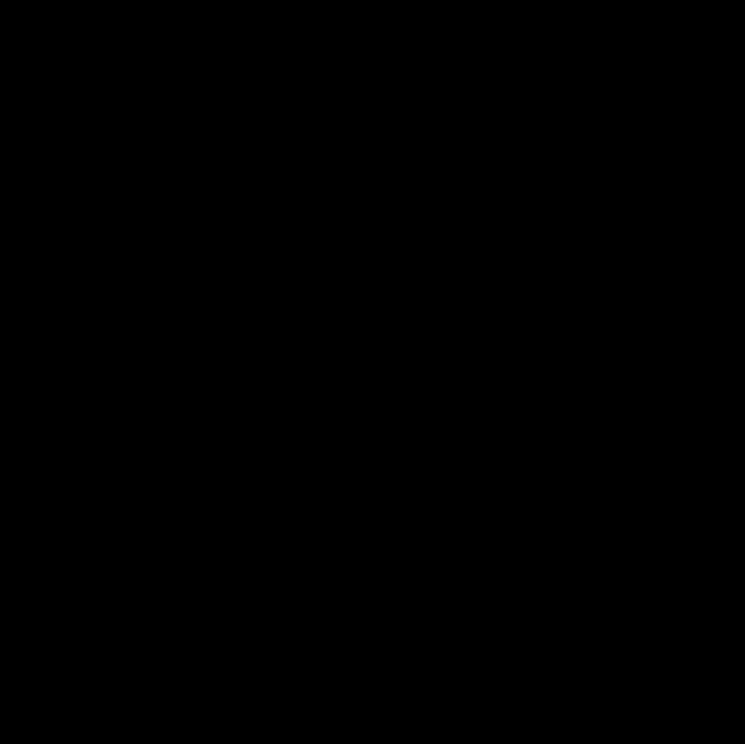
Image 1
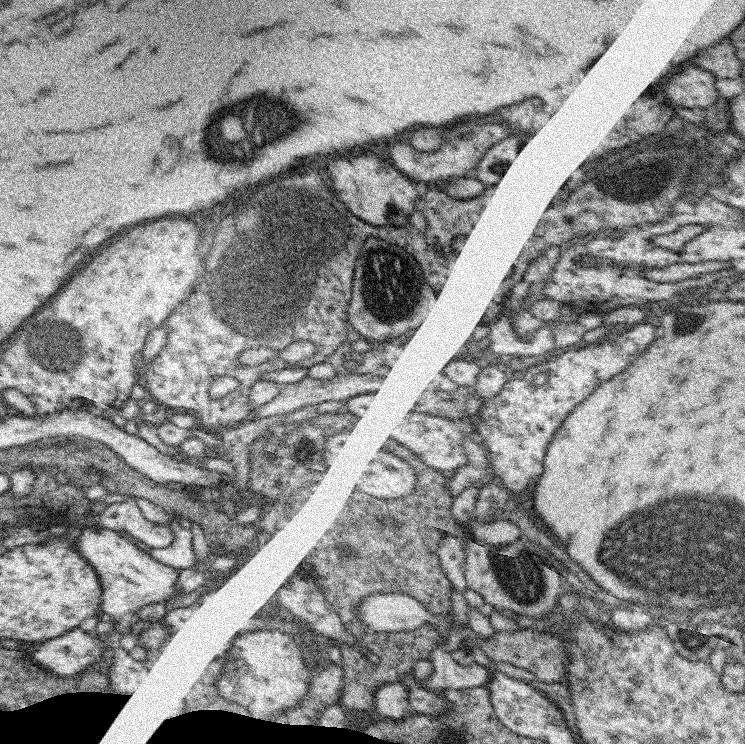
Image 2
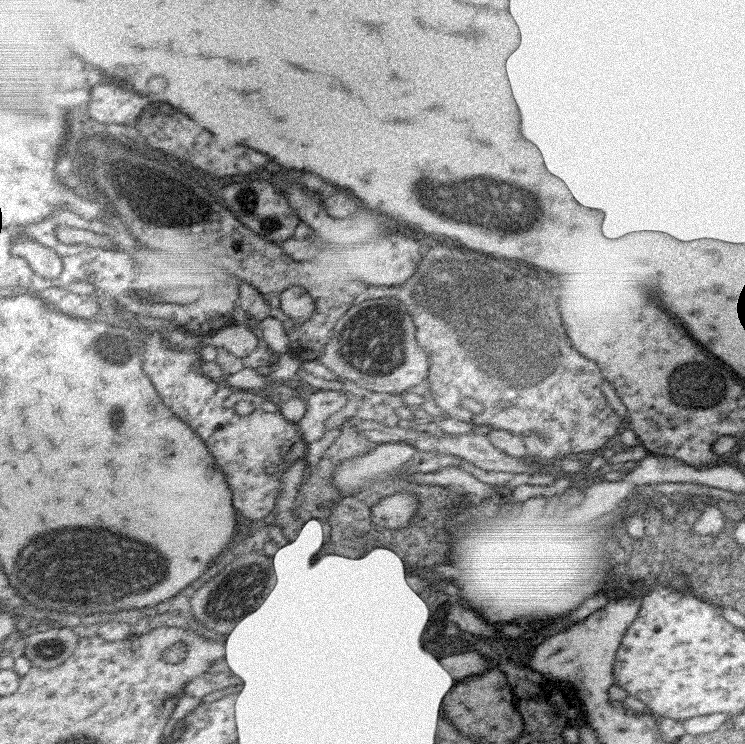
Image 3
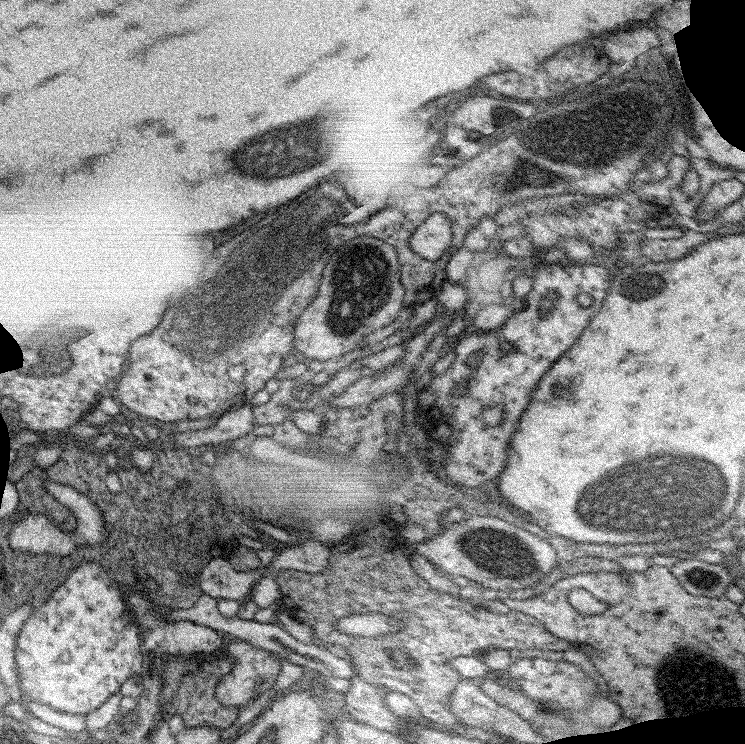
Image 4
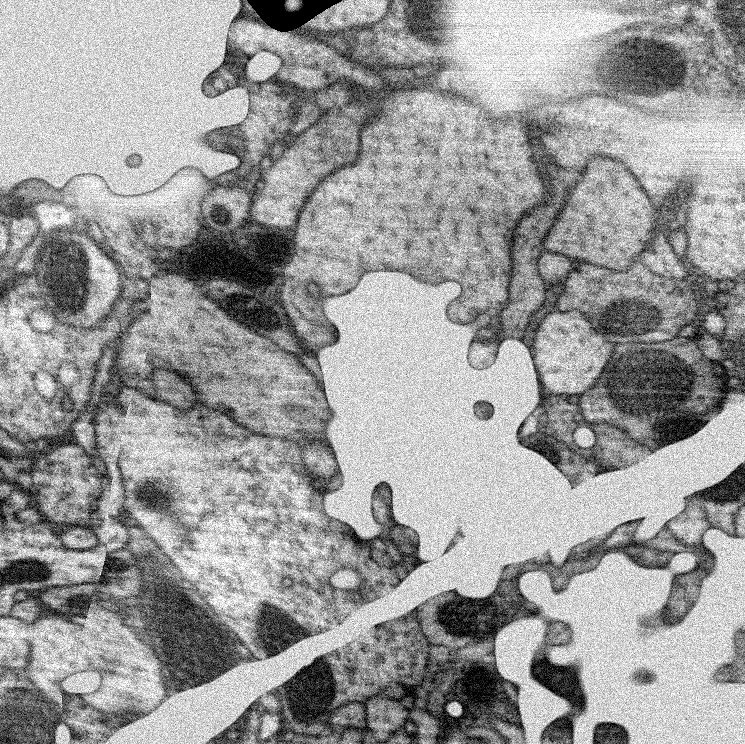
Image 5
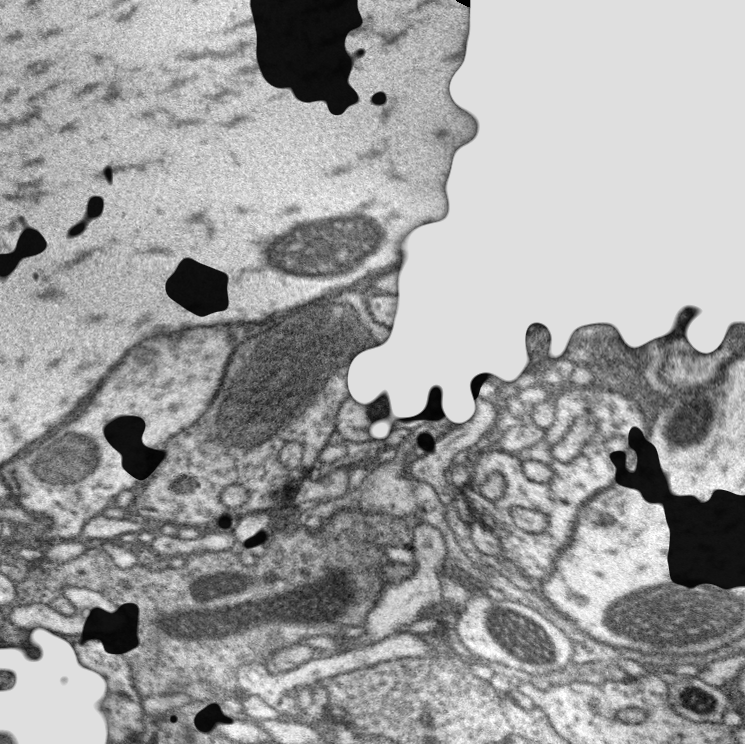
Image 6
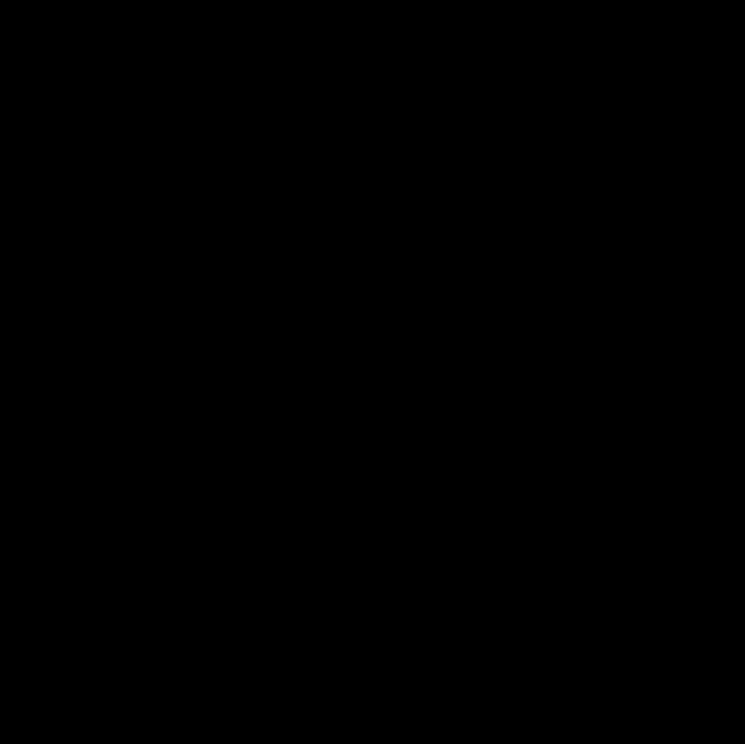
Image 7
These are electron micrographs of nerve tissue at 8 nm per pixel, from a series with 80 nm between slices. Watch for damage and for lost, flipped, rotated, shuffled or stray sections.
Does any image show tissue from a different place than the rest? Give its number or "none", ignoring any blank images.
5

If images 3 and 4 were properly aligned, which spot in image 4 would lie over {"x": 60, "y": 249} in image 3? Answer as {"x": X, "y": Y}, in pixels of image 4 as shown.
{"x": 687, "y": 202}

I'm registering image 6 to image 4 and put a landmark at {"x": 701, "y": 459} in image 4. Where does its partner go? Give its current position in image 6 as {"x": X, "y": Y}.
{"x": 723, "y": 597}

